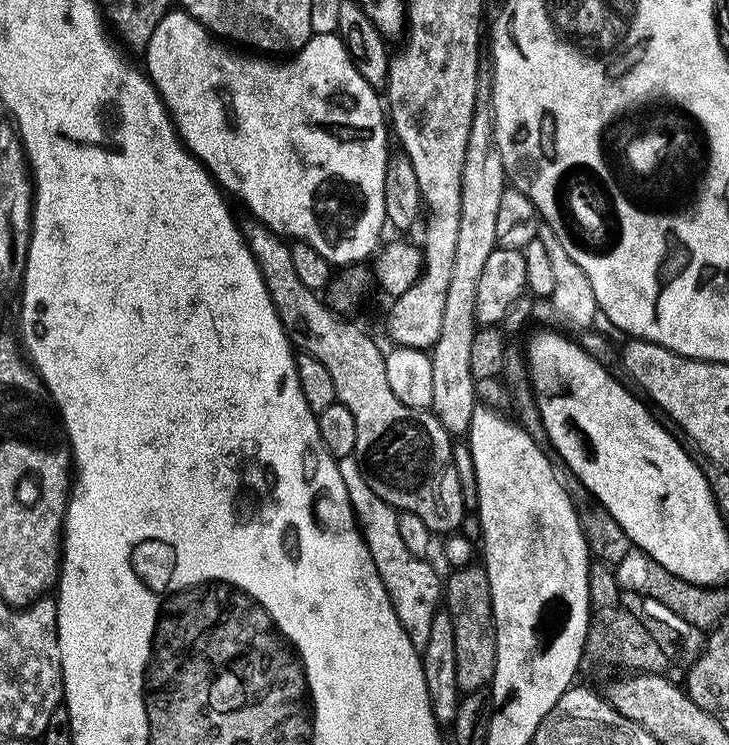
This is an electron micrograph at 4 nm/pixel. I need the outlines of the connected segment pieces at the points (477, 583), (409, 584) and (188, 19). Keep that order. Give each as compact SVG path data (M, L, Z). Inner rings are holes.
M480 562L470 563L465 568L457 568L447 574L446 611L452 616L453 622L457 686L464 694L478 692L491 685L496 661L496 624L492 620L490 578Z
M355 455L342 457L338 463L352 512L356 515L356 524L370 550L370 558L374 558L378 578L382 578L382 586L394 606L394 614L398 614L398 622L402 622L402 630L406 630L412 645L421 650L430 638L431 623L442 604L442 576L436 573L431 559L410 554L398 530L397 509L370 490L370 482L366 482L364 470Z
M183 10L168 11L162 18L162 22L154 26L154 34L150 34L150 42L143 53L144 60L148 63L146 75L160 92L160 97L163 98L168 113L172 115L172 122L176 125L176 130L180 134L180 139L184 141L185 148L211 172L213 180L225 193L233 192L238 199L244 200L245 206L253 212L249 213L259 223L265 224L267 228L272 229L281 237L293 236L291 238L293 241L314 246L314 250L318 250L318 254L322 254L322 258L326 258L333 266L339 266L339 264L344 264L340 266L356 266L361 263L359 260L366 259L368 255L369 259L381 247L380 235L383 234L384 228L386 229L386 205L383 190L390 157L390 150L388 150L390 124L386 119L386 108L382 103L381 93L372 88L370 82L362 78L362 74L358 74L344 41L335 31L317 31L291 58L265 58L260 54L243 56L242 53L235 52L235 50L240 50L235 47L227 48L227 46L232 47L217 39L189 12Z

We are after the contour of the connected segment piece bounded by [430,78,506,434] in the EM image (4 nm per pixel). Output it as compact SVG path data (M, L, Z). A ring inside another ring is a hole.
M480 79L476 91L474 122L470 130L470 142L466 148L464 181L462 182L462 214L458 228L458 246L454 250L454 270L448 279L446 314L442 314L442 334L430 349L434 366L434 415L444 423L449 433L467 433L470 418L478 406L472 393L474 379L470 370L470 346L478 329L476 322L476 298L478 278L486 266L486 258L497 248L494 225L498 219L498 205L506 187L502 154L496 149L492 133L492 86L487 79Z

